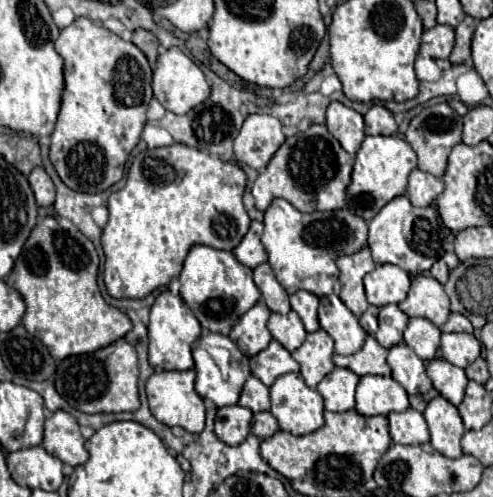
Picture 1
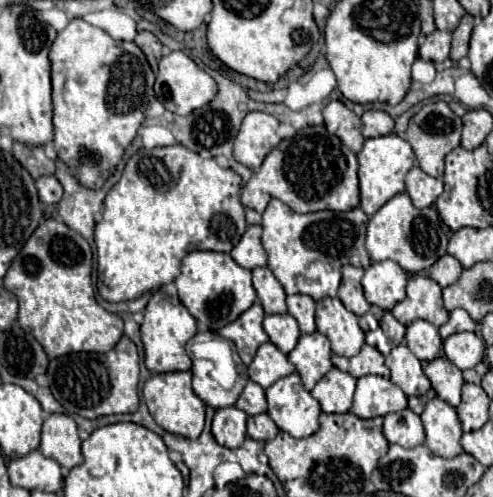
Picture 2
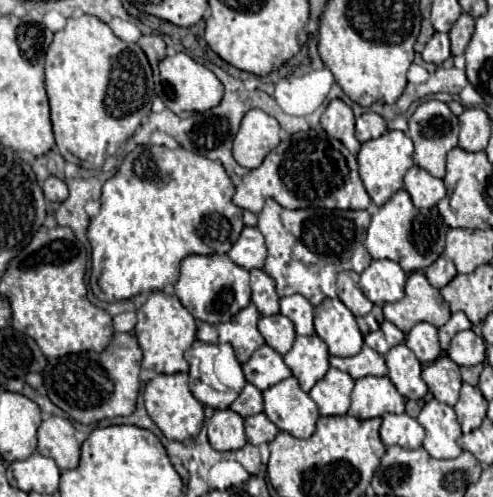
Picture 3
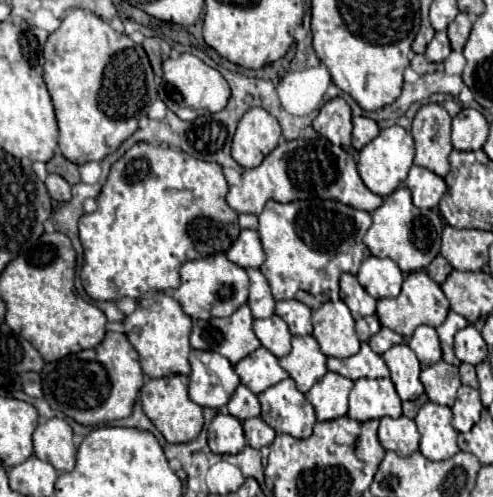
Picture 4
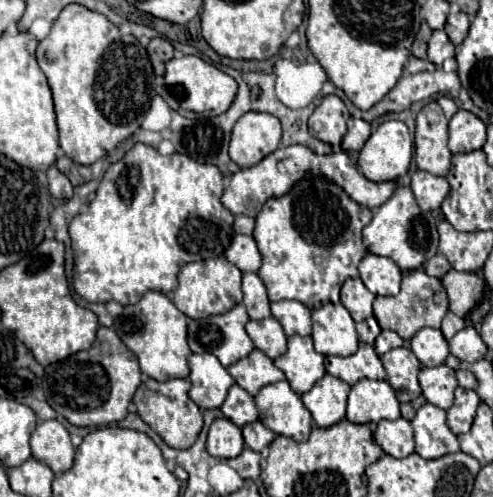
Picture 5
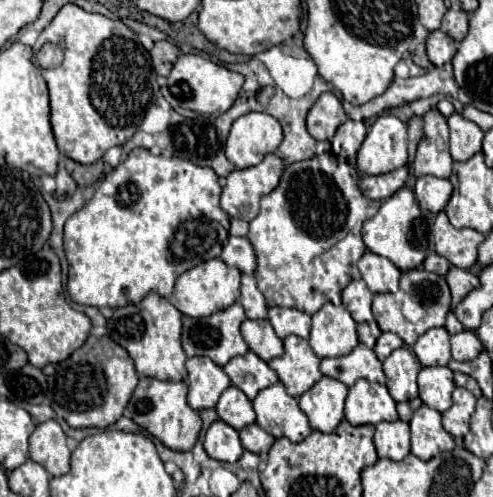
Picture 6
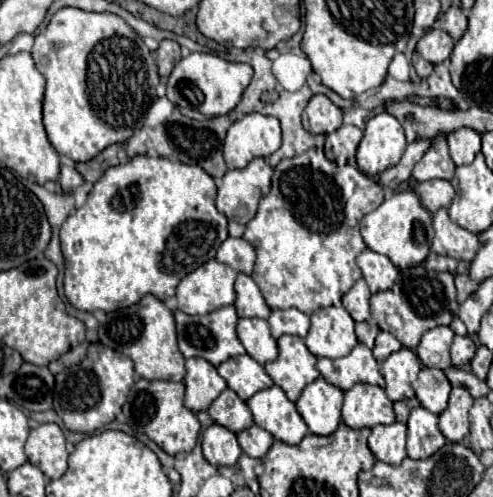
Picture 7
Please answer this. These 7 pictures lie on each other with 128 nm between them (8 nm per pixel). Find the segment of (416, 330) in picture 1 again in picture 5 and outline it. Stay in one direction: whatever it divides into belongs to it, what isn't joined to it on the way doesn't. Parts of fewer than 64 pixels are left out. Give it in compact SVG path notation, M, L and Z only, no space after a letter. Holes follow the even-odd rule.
M422 328L410 340L410 348L422 366L438 366L450 354L448 342L444 340L442 332L436 328Z

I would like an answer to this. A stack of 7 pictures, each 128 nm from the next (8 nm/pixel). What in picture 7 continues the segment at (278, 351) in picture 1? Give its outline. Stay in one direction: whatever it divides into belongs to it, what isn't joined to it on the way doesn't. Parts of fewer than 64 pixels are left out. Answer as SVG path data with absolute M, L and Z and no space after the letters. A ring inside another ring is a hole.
M248 354L226 360L218 366L218 374L228 382L228 388L232 388L242 400L248 400L256 392L274 384L272 378L266 374L264 366Z

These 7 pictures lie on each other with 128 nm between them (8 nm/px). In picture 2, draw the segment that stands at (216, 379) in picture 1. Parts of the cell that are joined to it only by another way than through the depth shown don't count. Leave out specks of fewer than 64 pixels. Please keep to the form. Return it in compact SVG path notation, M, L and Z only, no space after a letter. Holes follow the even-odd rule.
M234 348L234 360L238 362L238 372L240 376L236 378L232 388L222 388L216 380L212 380L210 372L214 370L214 364L210 360L202 360L202 358L194 358L192 356L192 388L194 392L200 396L200 400L204 400L208 406L212 408L226 408L226 406L234 406L234 402L238 400L248 376L246 376L246 366L242 364L242 360L236 354Z

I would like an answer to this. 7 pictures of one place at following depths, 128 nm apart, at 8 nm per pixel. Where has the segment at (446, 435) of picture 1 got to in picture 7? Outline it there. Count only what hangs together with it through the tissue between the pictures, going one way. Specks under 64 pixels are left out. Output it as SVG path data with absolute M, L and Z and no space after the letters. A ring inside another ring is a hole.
M422 406L410 412L406 426L408 426L406 450L408 456L414 460L430 458L446 444L446 438L438 428L438 414L432 414Z

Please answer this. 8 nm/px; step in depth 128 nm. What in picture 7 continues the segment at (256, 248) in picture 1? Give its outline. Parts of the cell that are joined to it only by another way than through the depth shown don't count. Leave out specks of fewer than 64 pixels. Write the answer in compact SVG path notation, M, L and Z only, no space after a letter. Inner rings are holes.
M226 238L216 254L216 260L220 260L222 264L228 264L232 270L236 272L244 272L250 274L254 268L254 248L252 244L248 244L244 238Z

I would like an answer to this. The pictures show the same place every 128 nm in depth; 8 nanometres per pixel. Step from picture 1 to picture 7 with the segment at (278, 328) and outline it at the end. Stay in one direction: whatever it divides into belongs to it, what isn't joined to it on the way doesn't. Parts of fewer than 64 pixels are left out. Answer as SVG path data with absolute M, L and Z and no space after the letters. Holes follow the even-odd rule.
M242 318L236 328L240 342L250 356L256 356L260 364L272 362L278 356L278 344L270 334L270 326L262 318Z

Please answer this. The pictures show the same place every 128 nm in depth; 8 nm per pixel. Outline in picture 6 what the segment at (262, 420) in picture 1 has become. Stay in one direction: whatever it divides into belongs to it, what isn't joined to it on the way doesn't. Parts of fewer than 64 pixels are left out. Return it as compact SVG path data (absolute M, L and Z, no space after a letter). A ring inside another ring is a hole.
M250 424L250 426L242 428L240 440L242 440L242 446L254 454L268 452L270 446L274 444L274 436L268 434L266 430L262 430L258 424Z

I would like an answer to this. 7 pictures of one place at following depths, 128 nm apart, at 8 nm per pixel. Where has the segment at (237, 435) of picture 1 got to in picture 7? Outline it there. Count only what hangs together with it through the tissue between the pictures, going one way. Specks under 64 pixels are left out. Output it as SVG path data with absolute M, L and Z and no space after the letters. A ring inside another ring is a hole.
M212 424L204 432L202 450L204 450L204 458L210 464L218 464L218 466L232 466L242 454L236 442L236 434L220 424Z

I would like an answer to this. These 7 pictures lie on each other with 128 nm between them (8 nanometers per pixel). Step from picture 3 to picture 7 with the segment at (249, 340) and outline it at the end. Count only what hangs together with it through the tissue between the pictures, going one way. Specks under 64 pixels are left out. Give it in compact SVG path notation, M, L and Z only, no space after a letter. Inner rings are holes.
M224 306L224 308L218 308L216 312L210 312L204 316L190 316L190 314L176 310L174 316L176 316L176 328L178 328L178 346L180 346L180 352L184 354L184 358L198 356L198 358L206 358L212 366L220 366L224 360L246 352L242 342L236 336L238 314L236 314L234 306Z

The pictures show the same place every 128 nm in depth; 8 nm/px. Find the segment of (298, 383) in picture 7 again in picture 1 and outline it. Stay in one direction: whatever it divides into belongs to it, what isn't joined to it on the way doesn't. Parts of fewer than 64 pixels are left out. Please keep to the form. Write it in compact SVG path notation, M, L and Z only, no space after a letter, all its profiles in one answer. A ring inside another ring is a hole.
M316 330L306 336L306 342L292 352L292 358L300 364L300 374L304 382L314 388L328 372L332 372L334 362L334 340L324 330Z

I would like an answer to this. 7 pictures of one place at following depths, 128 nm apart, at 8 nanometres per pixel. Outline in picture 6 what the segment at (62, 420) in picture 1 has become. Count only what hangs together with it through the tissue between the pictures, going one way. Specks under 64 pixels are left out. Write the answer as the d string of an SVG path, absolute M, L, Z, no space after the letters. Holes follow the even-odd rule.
M48 420L36 426L30 436L30 458L42 464L52 476L62 476L70 470L66 434L56 420Z

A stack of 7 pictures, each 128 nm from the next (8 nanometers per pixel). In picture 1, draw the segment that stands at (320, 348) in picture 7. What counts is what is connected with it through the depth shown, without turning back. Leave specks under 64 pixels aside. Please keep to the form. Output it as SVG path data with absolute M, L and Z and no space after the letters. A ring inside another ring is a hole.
M336 294L320 298L318 320L320 326L332 336L336 354L350 356L364 346L366 332L358 324L358 318L346 308L346 304Z

